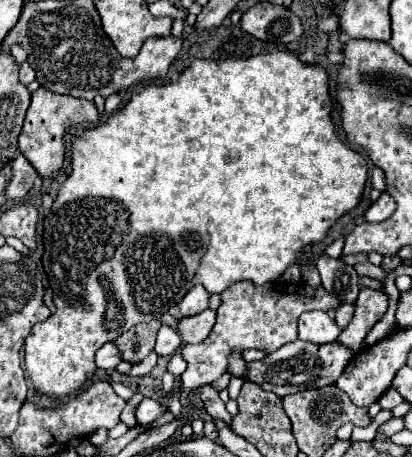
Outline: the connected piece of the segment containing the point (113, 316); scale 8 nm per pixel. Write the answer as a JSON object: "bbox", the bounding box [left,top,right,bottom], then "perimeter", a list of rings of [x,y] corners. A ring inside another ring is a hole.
{"bbox":[25,51,367,397],"perimeter":[[[273,51],[273,53],[261,53],[261,55],[255,55],[255,57],[247,57],[247,59],[227,59],[227,61],[195,59],[195,61],[181,73],[181,77],[179,77],[177,83],[167,83],[167,85],[135,85],[129,103],[127,103],[123,109],[115,111],[105,123],[101,123],[101,125],[97,125],[97,127],[77,129],[77,131],[75,131],[75,135],[73,135],[73,139],[71,139],[71,175],[69,175],[67,181],[61,185],[59,195],[57,195],[57,199],[53,201],[53,207],[51,207],[51,211],[45,215],[45,221],[43,221],[43,257],[41,257],[41,263],[43,263],[43,269],[45,269],[45,273],[47,273],[47,277],[49,277],[49,287],[51,287],[51,291],[53,291],[53,303],[55,303],[57,311],[55,311],[47,321],[33,325],[33,327],[31,327],[31,333],[29,333],[27,339],[25,339],[25,367],[27,367],[29,379],[33,381],[33,385],[35,385],[41,393],[51,395],[51,397],[77,395],[77,393],[83,389],[83,385],[87,383],[87,379],[91,379],[91,377],[95,375],[95,369],[97,369],[97,367],[95,367],[91,361],[93,361],[95,351],[97,351],[101,345],[105,345],[105,343],[117,339],[121,333],[129,331],[129,329],[135,327],[137,323],[151,321],[153,317],[161,319],[161,315],[167,313],[169,307],[177,305],[177,303],[181,301],[181,297],[185,297],[185,293],[187,293],[193,285],[197,285],[197,283],[201,283],[209,293],[223,293],[223,291],[227,289],[227,285],[237,283],[237,281],[253,281],[255,285],[265,285],[265,283],[277,279],[277,277],[295,261],[295,253],[297,253],[297,251],[301,251],[305,245],[323,241],[325,235],[327,235],[327,229],[329,229],[341,215],[345,215],[347,211],[351,211],[351,209],[359,203],[361,193],[363,193],[363,187],[365,187],[365,181],[367,181],[367,165],[365,165],[365,159],[363,159],[357,151],[349,149],[349,145],[343,143],[339,129],[337,129],[337,127],[333,125],[333,121],[331,121],[331,115],[329,115],[329,113],[331,113],[333,105],[331,105],[331,101],[329,101],[329,83],[327,83],[327,81],[329,81],[329,79],[327,79],[327,73],[325,73],[323,69],[319,69],[319,67],[315,67],[315,65],[305,65],[305,63],[301,63],[299,57],[297,57],[295,53],[289,53],[289,51]]]}

